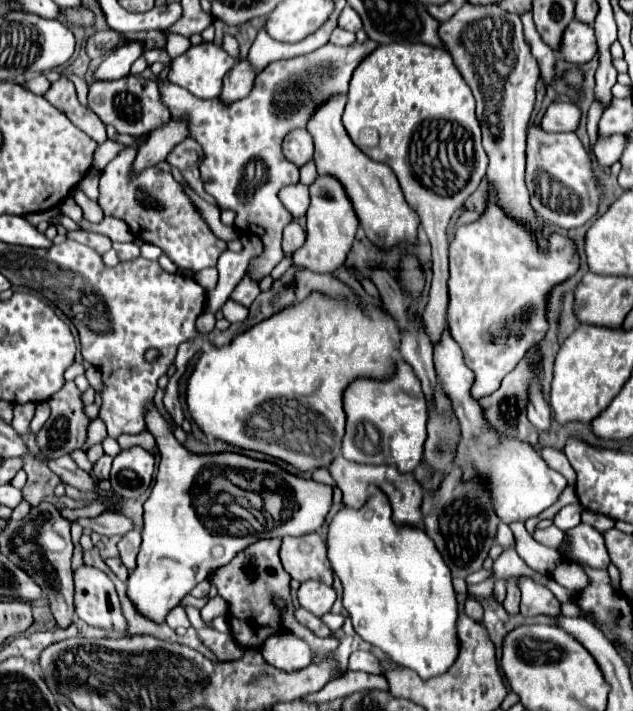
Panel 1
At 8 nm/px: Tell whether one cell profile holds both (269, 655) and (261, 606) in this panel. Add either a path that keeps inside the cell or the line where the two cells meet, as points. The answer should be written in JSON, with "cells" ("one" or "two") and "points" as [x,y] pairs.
{"cells":"two","points":[[260,651],[270,636],[275,636],[282,630],[290,631],[296,634],[296,636],[303,638],[310,645],[312,663]]}

